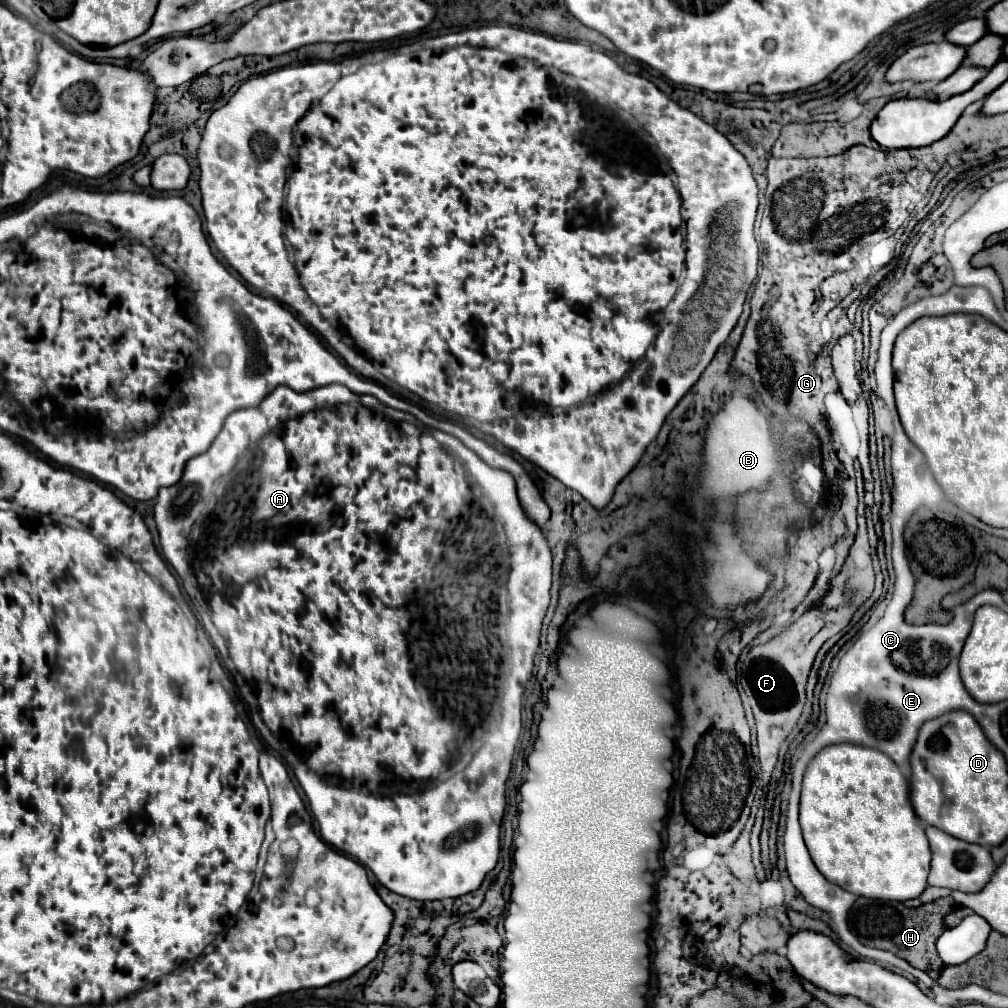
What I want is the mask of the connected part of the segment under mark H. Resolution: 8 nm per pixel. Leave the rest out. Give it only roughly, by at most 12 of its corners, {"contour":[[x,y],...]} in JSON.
{"contour":[[858,897],[850,931],[938,979],[952,897],[920,907]]}

